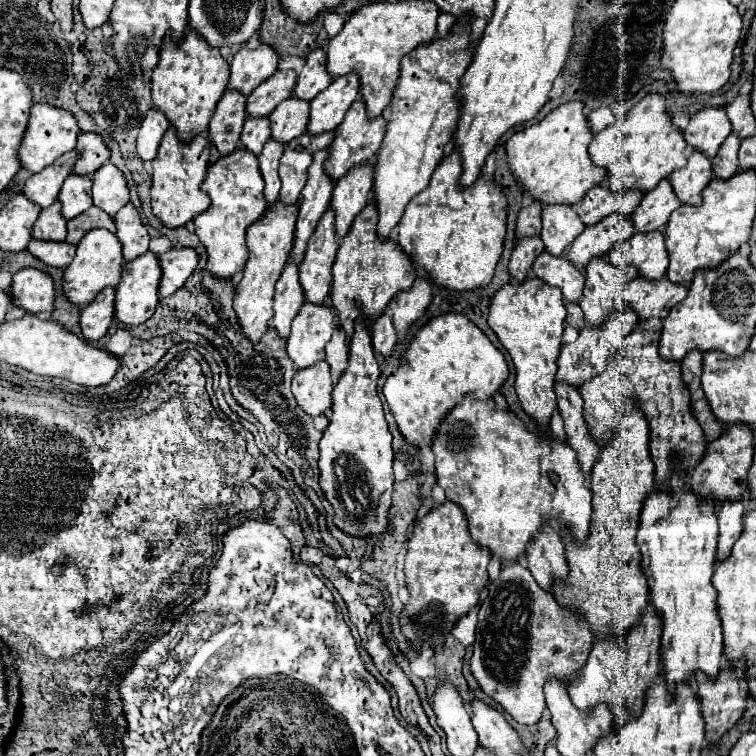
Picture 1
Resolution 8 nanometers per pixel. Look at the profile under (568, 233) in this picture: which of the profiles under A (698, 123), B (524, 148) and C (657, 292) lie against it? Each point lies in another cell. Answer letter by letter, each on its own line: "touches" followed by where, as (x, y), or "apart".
A: apart
B: touches (559, 204)
C: apart

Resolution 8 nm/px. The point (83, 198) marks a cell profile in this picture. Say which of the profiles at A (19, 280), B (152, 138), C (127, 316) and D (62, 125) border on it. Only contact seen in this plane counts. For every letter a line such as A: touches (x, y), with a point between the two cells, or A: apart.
A: apart
B: apart
C: apart
D: apart

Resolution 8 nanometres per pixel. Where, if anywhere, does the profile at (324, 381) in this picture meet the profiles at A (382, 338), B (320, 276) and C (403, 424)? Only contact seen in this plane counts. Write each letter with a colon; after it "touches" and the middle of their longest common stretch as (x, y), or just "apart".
A: apart
B: apart
C: apart

